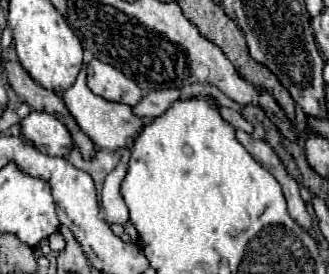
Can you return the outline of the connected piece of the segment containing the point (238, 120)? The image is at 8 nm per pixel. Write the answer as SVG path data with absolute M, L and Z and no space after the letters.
M219 108L219 112L221 112L221 116L223 116L229 124L233 124L233 128L243 130L243 132L247 132L247 134L253 132L253 126L251 126L239 112L235 112L235 110L231 110L231 108Z

